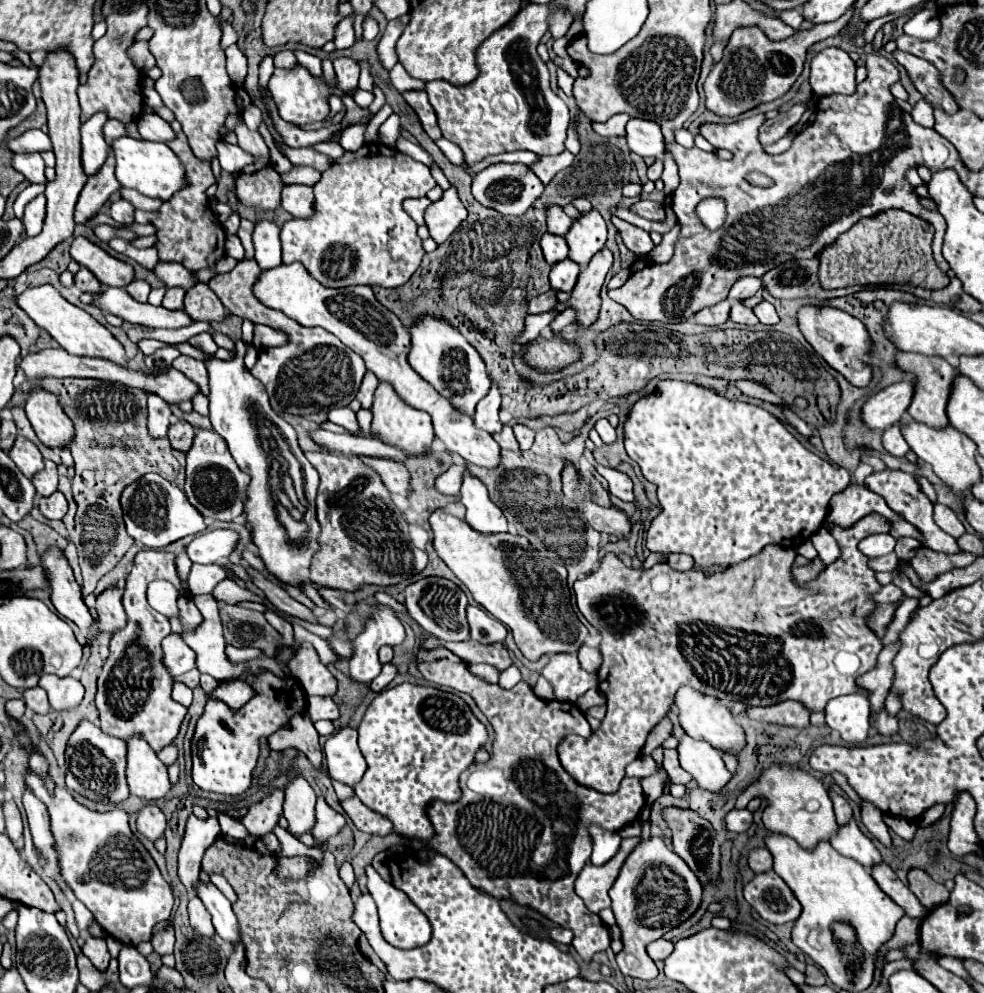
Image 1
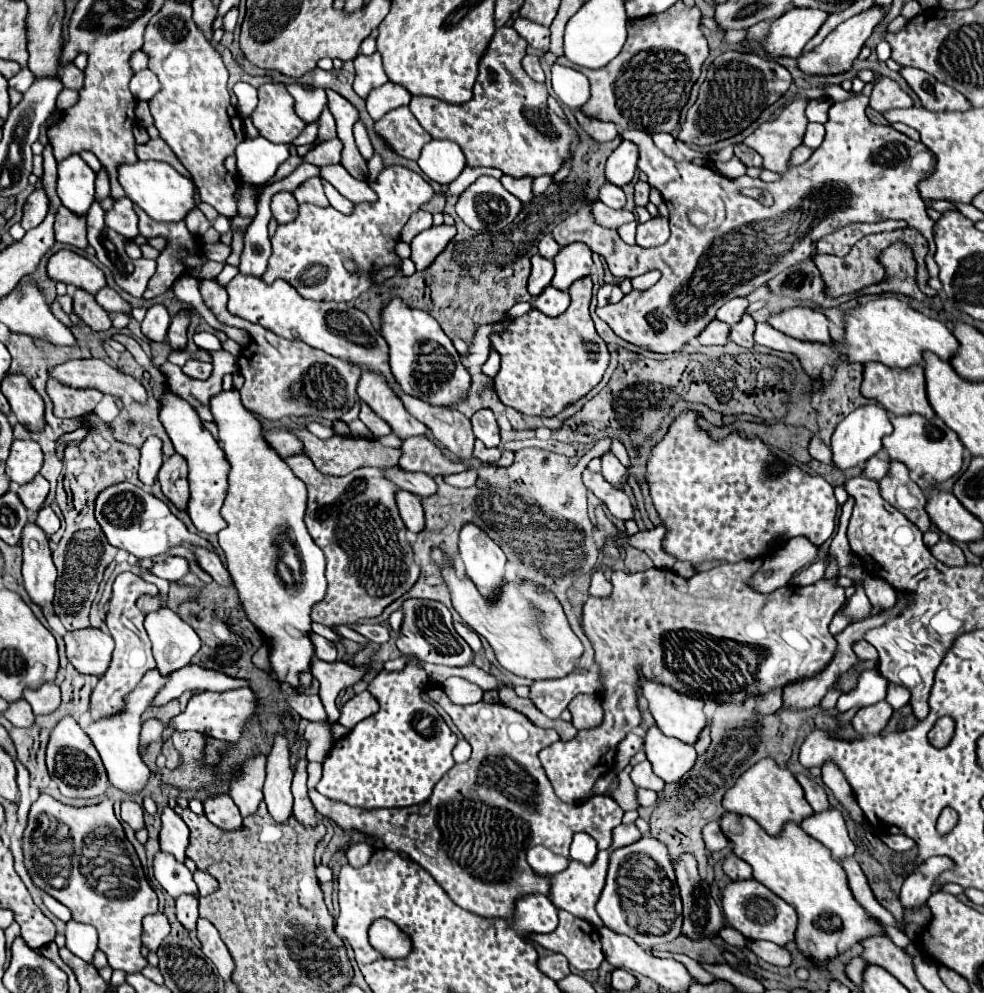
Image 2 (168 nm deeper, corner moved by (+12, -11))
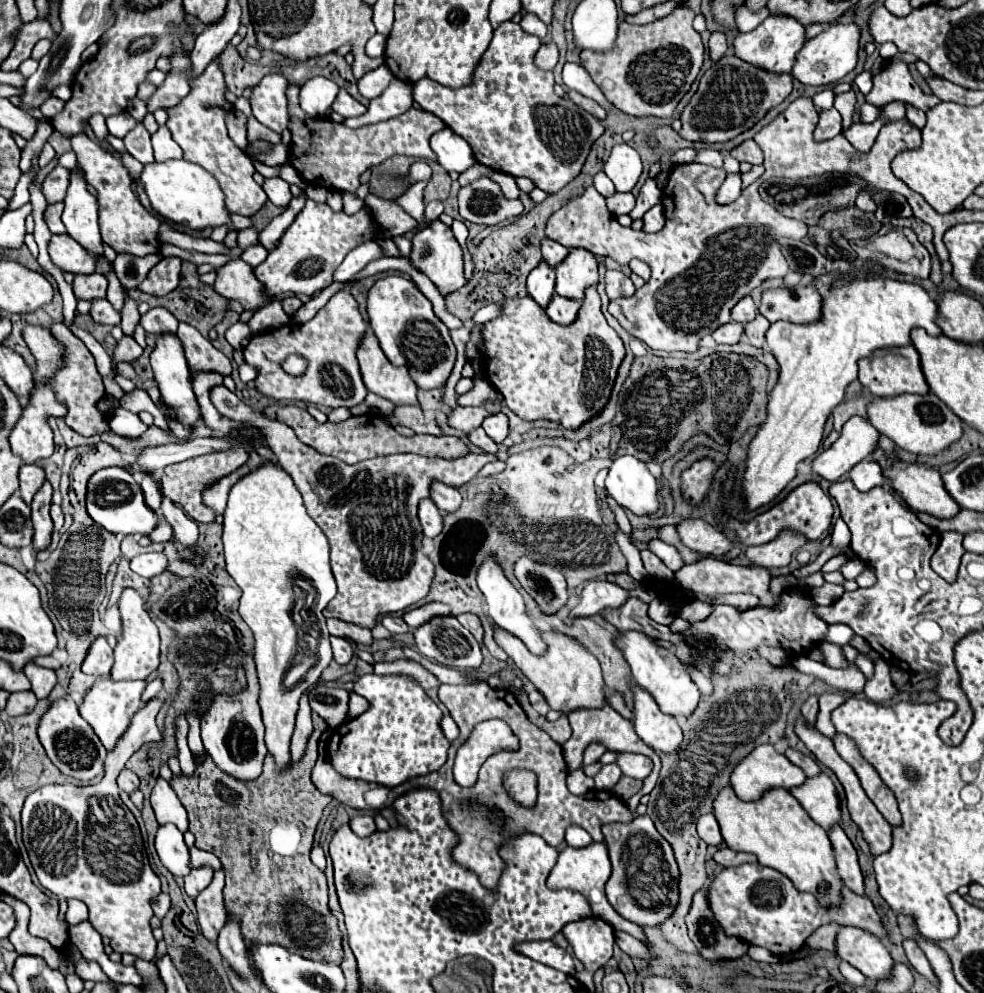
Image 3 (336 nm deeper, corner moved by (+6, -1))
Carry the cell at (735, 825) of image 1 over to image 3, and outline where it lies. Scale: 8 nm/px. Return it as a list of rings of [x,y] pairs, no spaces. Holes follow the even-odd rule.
[[[704,814],[698,818],[698,834],[706,844],[722,844],[722,834],[720,834],[720,826],[718,820],[714,818],[714,814]]]

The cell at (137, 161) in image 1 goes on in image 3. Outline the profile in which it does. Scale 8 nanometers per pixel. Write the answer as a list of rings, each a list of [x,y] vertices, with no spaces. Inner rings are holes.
[[[186,160],[150,162],[144,166],[140,180],[152,208],[156,208],[162,216],[174,222],[186,222],[194,230],[204,230],[208,226],[216,228],[222,224],[226,224],[230,230],[234,228],[230,222],[230,212],[224,206],[224,194],[216,178],[198,164]]]

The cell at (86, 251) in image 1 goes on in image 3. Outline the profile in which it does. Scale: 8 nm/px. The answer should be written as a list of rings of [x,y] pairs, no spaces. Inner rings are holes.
[[[68,234],[52,236],[48,244],[48,252],[54,266],[58,266],[64,272],[72,272],[72,274],[96,272],[94,258],[90,258],[90,254],[86,254],[86,250],[82,250],[82,246],[78,246],[78,242],[74,242],[74,238],[70,238]]]

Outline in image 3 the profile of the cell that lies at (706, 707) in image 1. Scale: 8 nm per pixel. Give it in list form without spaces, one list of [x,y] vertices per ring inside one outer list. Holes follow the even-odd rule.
[[[626,632],[620,634],[616,640],[616,646],[622,650],[626,662],[632,668],[632,676],[638,686],[644,690],[650,690],[650,694],[656,698],[656,704],[662,712],[674,716],[674,718],[688,718],[688,714],[694,714],[700,702],[698,686],[692,682],[690,674],[684,670],[680,660],[674,656],[672,650],[656,644],[652,638],[648,638],[642,632]]]

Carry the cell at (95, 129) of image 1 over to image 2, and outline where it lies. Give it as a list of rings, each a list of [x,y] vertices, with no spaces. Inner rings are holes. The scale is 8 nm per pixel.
[[[68,156],[58,164],[58,182],[56,192],[62,202],[72,214],[86,216],[88,208],[94,202],[94,180],[96,174],[80,160],[80,156]]]

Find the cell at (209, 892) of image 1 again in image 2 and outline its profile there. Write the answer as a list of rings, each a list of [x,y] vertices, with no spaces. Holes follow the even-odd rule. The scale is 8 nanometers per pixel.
[[[158,852],[154,856],[154,878],[172,898],[178,898],[180,894],[198,896],[198,888],[192,880],[192,872],[186,868],[186,864],[178,862],[168,852]]]

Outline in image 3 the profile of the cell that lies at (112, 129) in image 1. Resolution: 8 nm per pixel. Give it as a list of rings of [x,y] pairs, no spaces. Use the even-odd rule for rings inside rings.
[[[78,134],[72,138],[72,150],[76,152],[78,166],[84,170],[86,180],[98,190],[98,204],[100,204],[100,230],[102,240],[110,244],[116,252],[130,252],[136,256],[156,254],[158,250],[158,220],[138,202],[138,198],[132,194],[132,178],[128,176],[128,170],[122,166],[122,162],[108,152],[104,152],[94,140],[90,140],[86,134]]]

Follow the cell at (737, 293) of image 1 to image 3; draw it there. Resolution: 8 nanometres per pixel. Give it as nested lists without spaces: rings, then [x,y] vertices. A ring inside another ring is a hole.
[[[746,296],[746,298],[742,298],[736,306],[734,306],[734,310],[732,310],[732,320],[736,320],[736,322],[750,322],[754,316],[756,316],[756,304],[754,304],[754,300],[750,298],[750,296]]]

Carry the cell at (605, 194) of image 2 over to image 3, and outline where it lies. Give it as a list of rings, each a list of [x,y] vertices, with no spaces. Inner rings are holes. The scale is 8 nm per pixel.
[[[598,172],[594,176],[594,188],[602,194],[602,196],[614,196],[616,190],[614,190],[614,184],[610,182],[610,178],[604,174],[604,172]]]

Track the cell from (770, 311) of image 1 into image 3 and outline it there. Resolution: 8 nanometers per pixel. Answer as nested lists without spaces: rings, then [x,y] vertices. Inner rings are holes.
[[[850,278],[848,282],[838,282],[830,288],[830,296],[824,298],[822,304],[822,320],[814,324],[790,324],[790,322],[774,322],[766,332],[766,342],[780,364],[780,378],[774,390],[770,392],[768,402],[768,418],[756,432],[754,440],[750,442],[748,462],[746,462],[746,476],[742,480],[744,494],[748,500],[748,508],[754,510],[762,504],[774,500],[784,486],[796,476],[796,466],[804,458],[812,456],[822,440],[822,430],[828,414],[834,406],[844,400],[846,386],[856,378],[856,364],[860,358],[872,354],[878,348],[892,348],[892,346],[908,346],[910,332],[914,328],[924,328],[930,336],[942,336],[942,328],[936,324],[938,320],[938,306],[928,296],[928,292],[912,282],[898,282],[888,278]]]

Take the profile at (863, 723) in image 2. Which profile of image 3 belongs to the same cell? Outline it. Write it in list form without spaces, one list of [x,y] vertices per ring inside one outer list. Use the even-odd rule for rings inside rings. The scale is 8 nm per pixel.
[[[876,660],[874,662],[876,666],[876,672],[874,672],[874,678],[866,682],[866,688],[864,688],[864,694],[868,700],[880,704],[880,702],[888,702],[892,700],[892,696],[898,694],[896,686],[892,684],[890,680],[890,674],[888,674],[888,664],[884,660]]]

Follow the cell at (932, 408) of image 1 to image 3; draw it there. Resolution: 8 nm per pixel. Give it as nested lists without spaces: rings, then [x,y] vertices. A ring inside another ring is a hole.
[[[902,346],[902,348],[880,348],[872,356],[862,358],[858,362],[860,372],[858,380],[866,390],[870,390],[878,398],[894,398],[900,394],[928,394],[930,388],[926,384],[926,378],[922,374],[920,356],[914,346]]]

